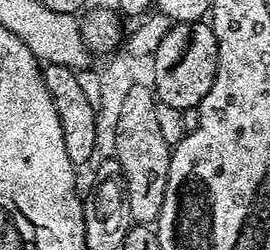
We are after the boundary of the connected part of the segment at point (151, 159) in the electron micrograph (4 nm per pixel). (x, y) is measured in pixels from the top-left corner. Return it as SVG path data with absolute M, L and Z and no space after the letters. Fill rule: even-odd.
M148 85L132 86L124 95L116 126L115 158L122 168L122 180L126 182L126 198L130 208L131 222L148 225L157 222L164 207L164 191L168 187L168 167L172 147L164 143L164 134L156 119L159 102Z

